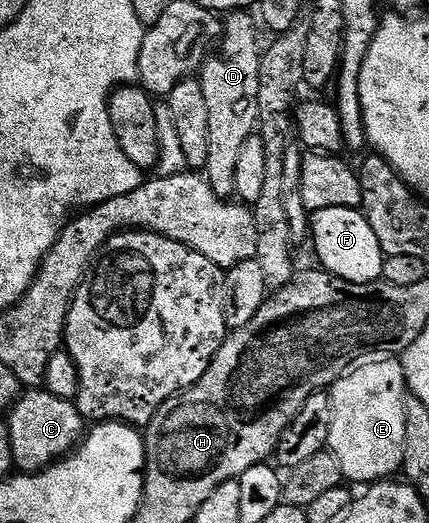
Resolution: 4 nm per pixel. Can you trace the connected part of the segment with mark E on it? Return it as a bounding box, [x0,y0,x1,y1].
[327,356,407,484]

